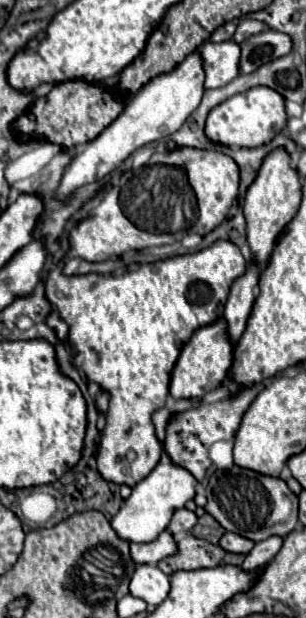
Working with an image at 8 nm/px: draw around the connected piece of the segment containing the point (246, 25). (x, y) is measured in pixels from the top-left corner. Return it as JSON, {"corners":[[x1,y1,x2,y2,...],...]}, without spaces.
{"corners":[[253,18,241,20,241,22,239,22,239,26,237,26,237,32,235,32,233,40,235,40,235,42,243,42,245,38,249,38,249,36,253,36,253,34,263,32,265,28,267,28,267,24,265,24,265,22,259,22,259,20,253,20]]}

